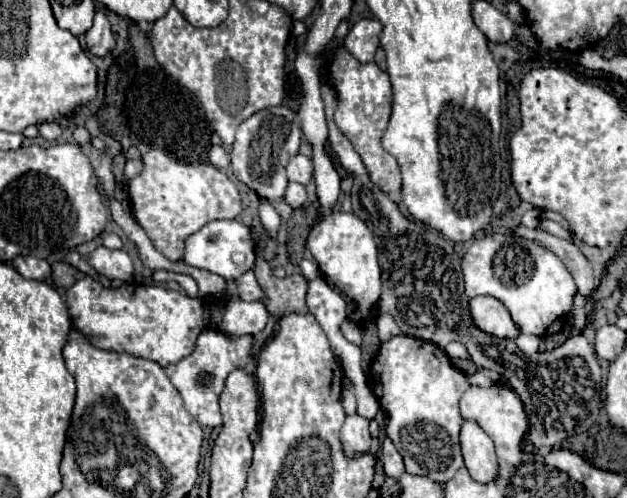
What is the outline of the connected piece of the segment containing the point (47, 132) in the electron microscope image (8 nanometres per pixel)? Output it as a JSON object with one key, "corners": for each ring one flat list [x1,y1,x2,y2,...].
{"corners":[[45,122,45,124,39,126,39,134,41,134,45,140,53,142,53,140,57,140,57,138,61,136,61,126,55,124,55,122]]}

